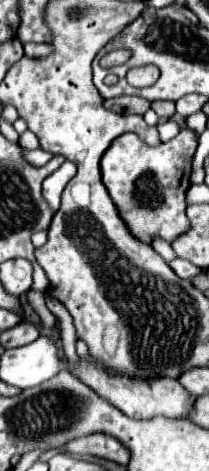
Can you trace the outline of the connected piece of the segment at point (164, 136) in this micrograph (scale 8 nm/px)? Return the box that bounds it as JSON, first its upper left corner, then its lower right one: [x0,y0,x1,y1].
[158,119,180,141]

